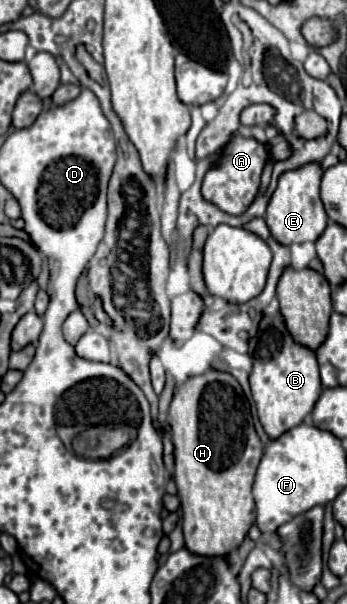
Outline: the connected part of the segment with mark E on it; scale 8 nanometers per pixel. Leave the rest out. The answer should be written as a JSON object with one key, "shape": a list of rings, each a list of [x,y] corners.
{"shape":[[[306,164],[304,168],[298,168],[280,176],[278,188],[274,190],[266,210],[266,224],[278,244],[290,246],[290,244],[316,242],[326,230],[328,216],[324,212],[320,192],[318,192],[320,178],[322,178],[320,164]]]}

